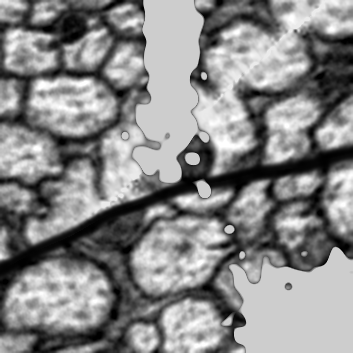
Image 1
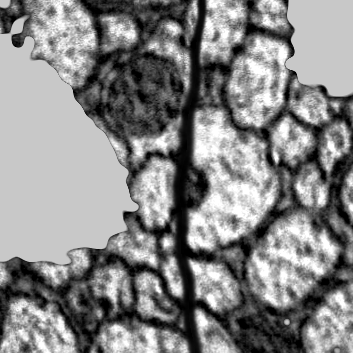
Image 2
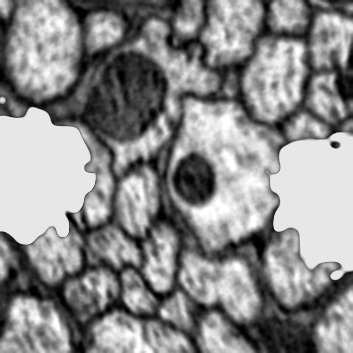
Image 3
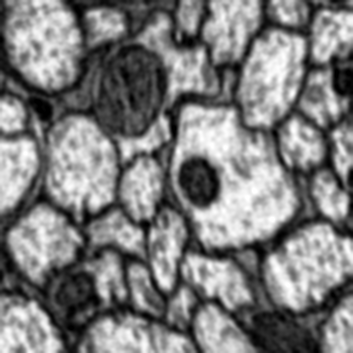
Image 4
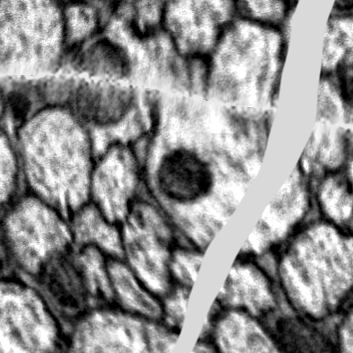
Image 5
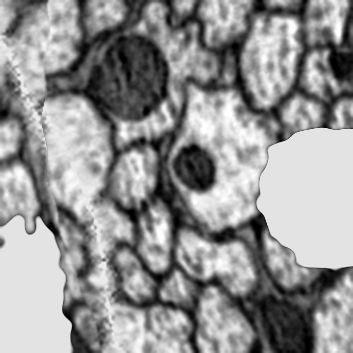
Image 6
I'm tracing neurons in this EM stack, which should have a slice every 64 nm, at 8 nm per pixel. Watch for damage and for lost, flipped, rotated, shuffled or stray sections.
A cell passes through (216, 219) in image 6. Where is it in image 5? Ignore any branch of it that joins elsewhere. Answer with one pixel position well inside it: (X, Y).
(222, 181)

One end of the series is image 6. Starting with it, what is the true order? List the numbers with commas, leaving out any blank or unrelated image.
6, 3, 1, 2, 4, 5

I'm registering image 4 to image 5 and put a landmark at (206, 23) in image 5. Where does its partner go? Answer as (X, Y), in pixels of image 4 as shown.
(238, 33)

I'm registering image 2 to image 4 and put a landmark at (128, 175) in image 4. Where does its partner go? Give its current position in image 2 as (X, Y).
(140, 177)

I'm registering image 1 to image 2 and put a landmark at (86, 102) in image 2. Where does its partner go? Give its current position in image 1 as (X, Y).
(118, 264)

